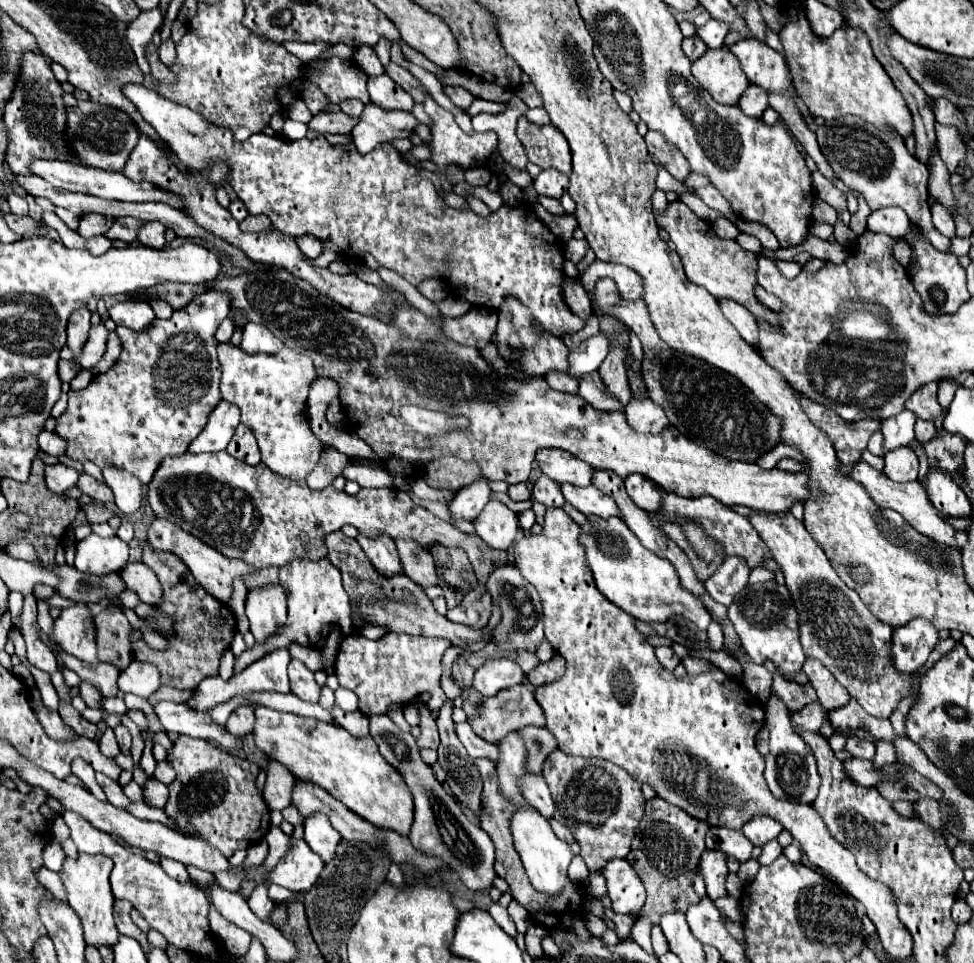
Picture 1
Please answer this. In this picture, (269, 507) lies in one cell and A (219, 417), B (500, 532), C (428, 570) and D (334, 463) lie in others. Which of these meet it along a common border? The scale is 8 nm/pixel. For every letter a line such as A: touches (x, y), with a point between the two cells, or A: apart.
A: touches (205, 452)
B: touches (487, 543)
C: touches (412, 539)
D: touches (316, 489)

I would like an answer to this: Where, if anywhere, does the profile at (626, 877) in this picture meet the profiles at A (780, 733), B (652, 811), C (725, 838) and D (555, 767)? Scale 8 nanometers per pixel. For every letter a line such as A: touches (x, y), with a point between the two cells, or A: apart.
A: apart
B: touches (641, 883)
C: apart
D: touches (614, 859)

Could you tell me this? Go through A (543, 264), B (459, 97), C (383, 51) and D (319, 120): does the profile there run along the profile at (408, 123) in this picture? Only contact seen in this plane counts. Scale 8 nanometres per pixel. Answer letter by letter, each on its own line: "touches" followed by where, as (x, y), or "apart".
A: touches (368, 151)
B: apart
C: apart
D: touches (353, 126)

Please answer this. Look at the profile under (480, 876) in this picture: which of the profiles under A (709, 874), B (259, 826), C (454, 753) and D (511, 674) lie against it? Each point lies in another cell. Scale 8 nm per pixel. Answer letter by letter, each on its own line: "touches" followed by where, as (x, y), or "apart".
A: apart
B: apart
C: touches (453, 794)
D: apart

